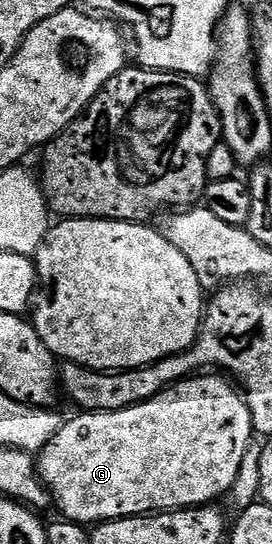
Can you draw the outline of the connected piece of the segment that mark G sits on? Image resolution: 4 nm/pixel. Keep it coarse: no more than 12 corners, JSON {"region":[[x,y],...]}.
{"region":[[205,372],[77,412],[36,455],[62,519],[216,503],[254,441]]}

